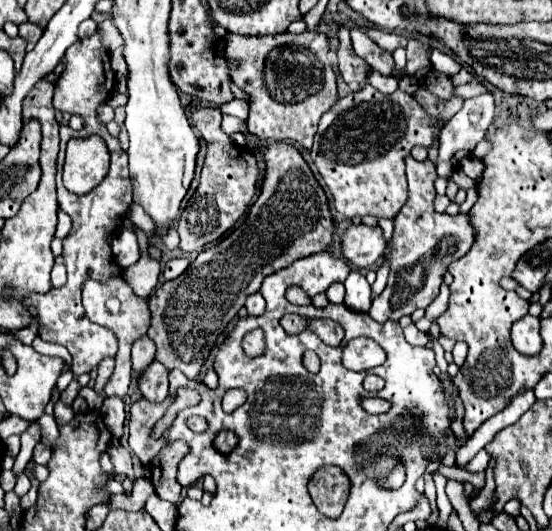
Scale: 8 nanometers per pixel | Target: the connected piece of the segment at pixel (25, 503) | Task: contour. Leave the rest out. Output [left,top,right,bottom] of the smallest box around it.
[20,479,39,511]

